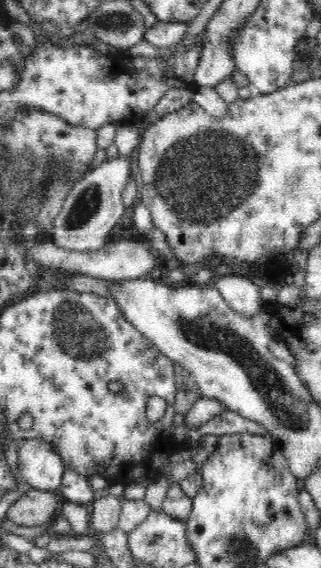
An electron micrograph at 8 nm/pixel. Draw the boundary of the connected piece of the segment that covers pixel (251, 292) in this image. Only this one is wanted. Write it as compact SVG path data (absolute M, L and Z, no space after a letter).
M228 273L218 277L213 286L240 317L254 317L264 306L259 287L245 276Z

